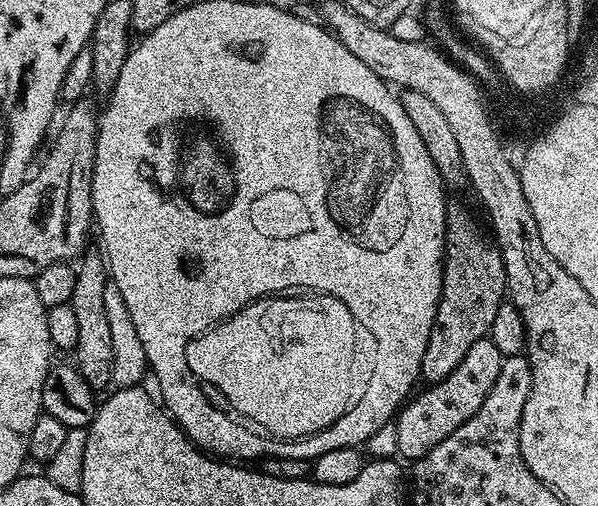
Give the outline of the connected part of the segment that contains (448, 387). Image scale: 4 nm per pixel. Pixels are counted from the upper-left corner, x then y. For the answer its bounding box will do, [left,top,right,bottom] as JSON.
[392,337,503,461]

